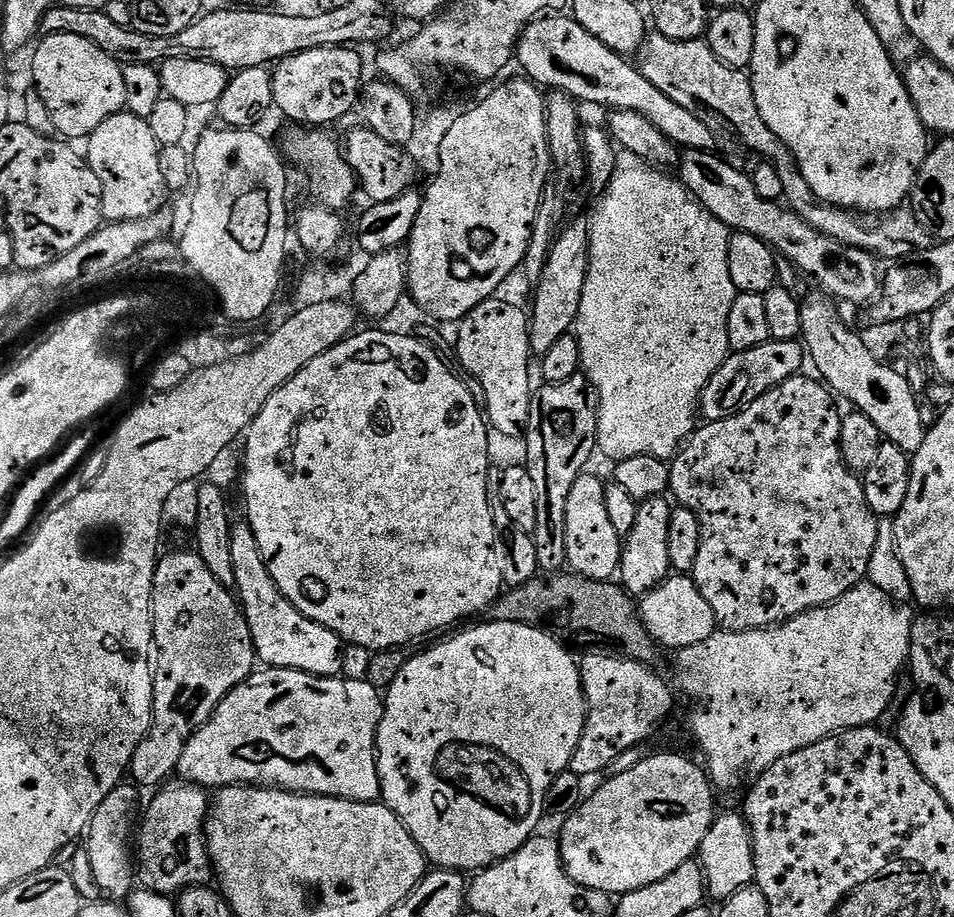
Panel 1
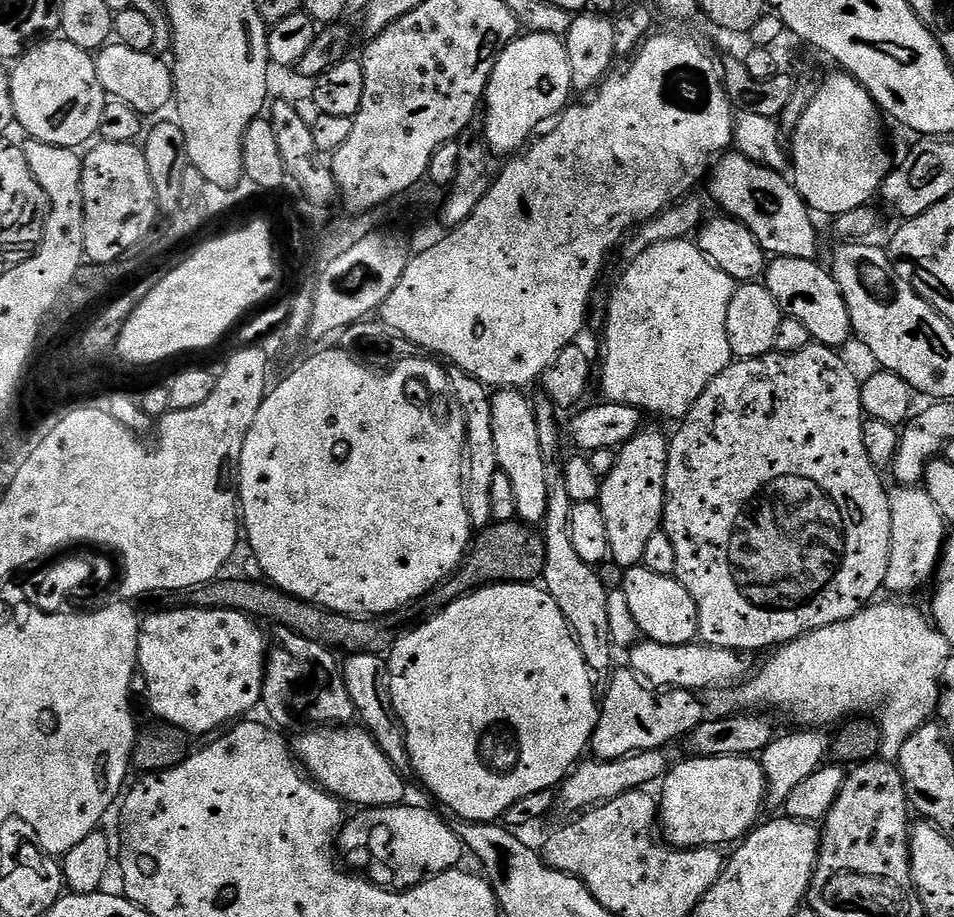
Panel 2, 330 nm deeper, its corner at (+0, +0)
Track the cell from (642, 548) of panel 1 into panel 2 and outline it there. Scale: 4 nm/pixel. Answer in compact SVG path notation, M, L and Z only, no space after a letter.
M647 428L620 445L616 452L614 470L603 477L600 486L598 503L602 518L606 518L606 534L610 538L608 554L611 563L616 563L620 570L642 565L642 553L646 550L648 539L661 531L664 522L664 491L670 440L658 429Z

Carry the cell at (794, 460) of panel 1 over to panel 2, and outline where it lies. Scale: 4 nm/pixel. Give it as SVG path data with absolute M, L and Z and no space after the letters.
M808 344L797 352L771 351L753 360L736 360L729 364L694 402L694 406L679 421L676 433L671 433L664 491L664 522L662 530L674 542L678 553L676 579L694 598L698 610L699 639L710 648L731 648L733 652L753 654L759 648L775 649L799 640L808 633L848 620L877 599L884 588L886 566L890 562L890 498L889 489L880 481L881 469L866 458L862 443L864 408L860 404L861 381L844 365L839 351L825 344Z

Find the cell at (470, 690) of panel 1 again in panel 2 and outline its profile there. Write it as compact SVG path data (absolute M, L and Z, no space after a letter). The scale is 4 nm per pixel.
M535 583L530 584L489 584L486 588L477 588L475 592L469 592L467 596L458 598L450 606L446 606L437 612L434 616L429 616L417 626L413 632L408 632L399 637L396 643L393 644L390 655L387 657L388 668L390 672L390 694L393 698L393 706L396 708L397 718L400 724L404 727L404 737L406 738L406 746L408 747L408 762L411 771L416 771L416 776L422 783L428 787L428 792L440 804L445 804L453 813L453 817L461 820L469 820L475 824L486 824L496 822L503 817L506 810L510 810L510 806L514 806L514 802L518 802L518 798L526 798L526 794L538 794L538 790L546 790L547 788L555 789L571 773L572 769L577 764L581 763L582 757L589 751L592 743L592 735L596 729L596 723L600 717L600 704L598 703L598 688L592 685L594 675L591 669L588 668L586 660L582 656L582 650L579 649L579 642L574 637L571 629L568 627L568 622L562 614L562 610L558 608L558 603L550 595L544 586L537 586Z

